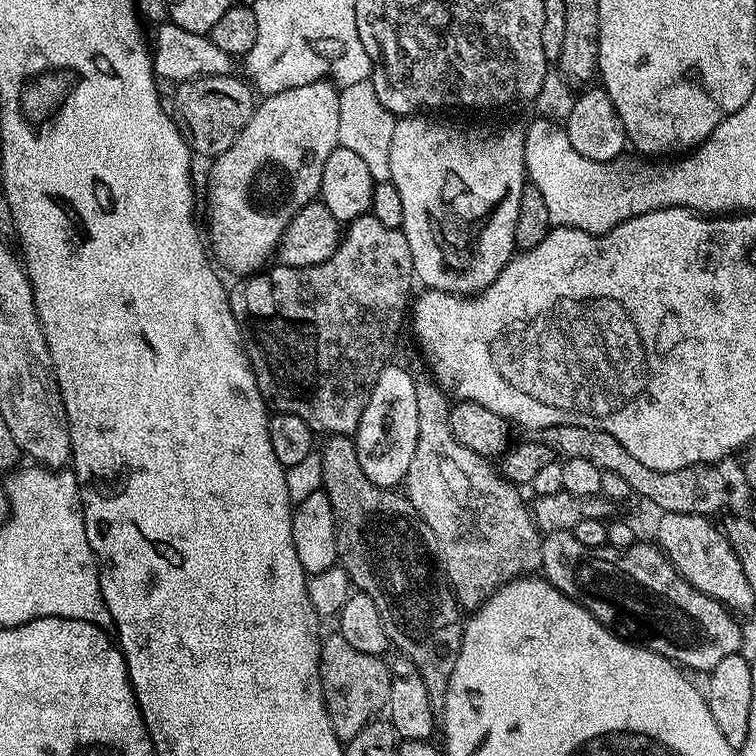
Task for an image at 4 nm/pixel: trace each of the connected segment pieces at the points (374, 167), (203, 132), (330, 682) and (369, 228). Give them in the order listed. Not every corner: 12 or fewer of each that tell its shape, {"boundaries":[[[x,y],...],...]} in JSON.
{"boundaries":[[[371,79],[339,93],[339,145],[389,183],[397,117]],[[238,76],[175,85],[175,115],[197,157],[222,155],[250,122]],[[339,634],[320,645],[324,706],[347,742],[387,709],[392,670]],[[401,229],[232,300],[269,409],[355,437],[410,312]]]}

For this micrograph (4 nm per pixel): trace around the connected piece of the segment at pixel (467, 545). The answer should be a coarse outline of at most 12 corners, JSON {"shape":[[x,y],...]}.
{"shape":[[416,380],[402,488],[461,609],[541,571],[523,491]]}

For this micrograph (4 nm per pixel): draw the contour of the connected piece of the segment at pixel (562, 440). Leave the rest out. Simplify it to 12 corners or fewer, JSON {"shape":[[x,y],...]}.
{"shape":[[559,424],[539,439],[624,478],[661,513],[711,517],[728,500],[719,467],[659,472],[602,430]]}

